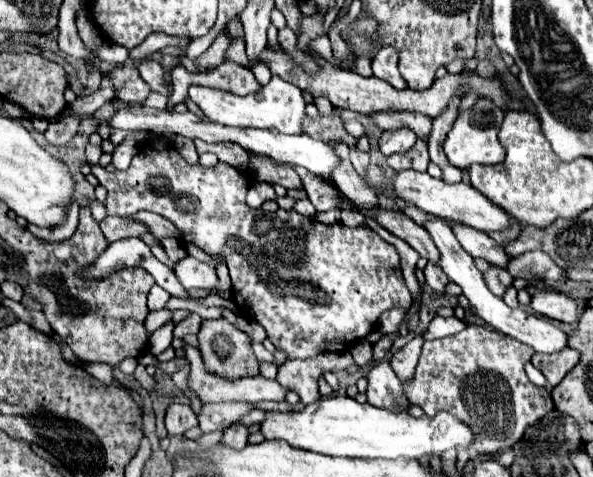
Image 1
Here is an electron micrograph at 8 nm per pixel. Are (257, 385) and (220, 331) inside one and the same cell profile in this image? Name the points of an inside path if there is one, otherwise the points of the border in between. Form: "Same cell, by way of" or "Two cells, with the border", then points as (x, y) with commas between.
Two cells, with the border (199, 349), (204, 359), (205, 367), (213, 375), (221, 376), (231, 381), (260, 375)

